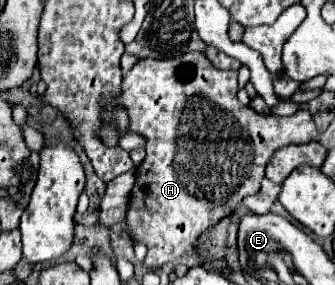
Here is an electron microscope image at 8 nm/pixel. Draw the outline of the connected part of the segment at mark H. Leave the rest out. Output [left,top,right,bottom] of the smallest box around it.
[102,52,316,268]

